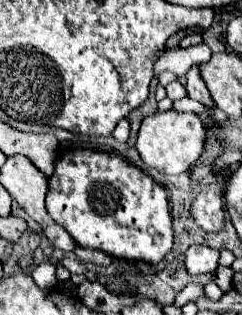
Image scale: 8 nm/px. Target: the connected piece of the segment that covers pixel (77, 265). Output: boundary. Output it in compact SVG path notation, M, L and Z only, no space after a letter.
M63 258L58 264L66 267L71 274L86 274L87 269L83 263L76 259Z

